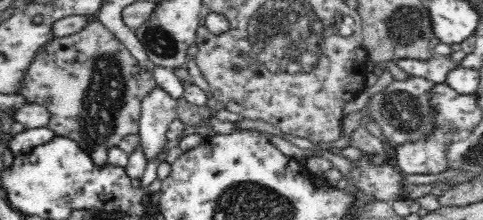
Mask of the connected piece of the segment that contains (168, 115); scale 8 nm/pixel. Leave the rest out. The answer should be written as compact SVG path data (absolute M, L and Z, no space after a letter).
M158 85L143 98L139 122L139 139L146 158L156 158L166 148L166 130L177 119L176 98Z

